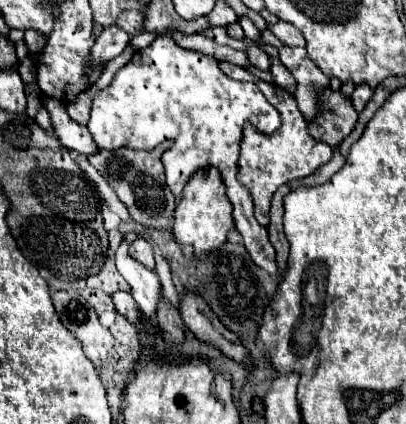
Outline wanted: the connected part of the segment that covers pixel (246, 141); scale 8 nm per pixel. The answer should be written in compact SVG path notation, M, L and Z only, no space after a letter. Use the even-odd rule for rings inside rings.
M222 62L220 64L222 72L226 72L226 76L234 78L234 80L250 80L256 82L262 90L262 94L266 96L268 102L272 102L272 106L280 112L282 116L282 126L278 128L278 132L274 134L262 134L262 132L254 132L252 126L244 128L244 138L242 138L242 150L240 150L240 160L238 160L238 182L242 186L248 188L252 200L254 200L254 214L256 220L262 226L270 224L268 212L270 212L270 200L274 196L274 192L296 178L304 178L310 176L314 170L318 170L322 164L326 164L332 156L332 148L314 140L308 130L306 130L306 120L302 116L302 112L296 106L296 100L292 94L288 92L278 92L274 84L266 84L256 80L250 72L246 72L240 66L234 66L230 62Z

